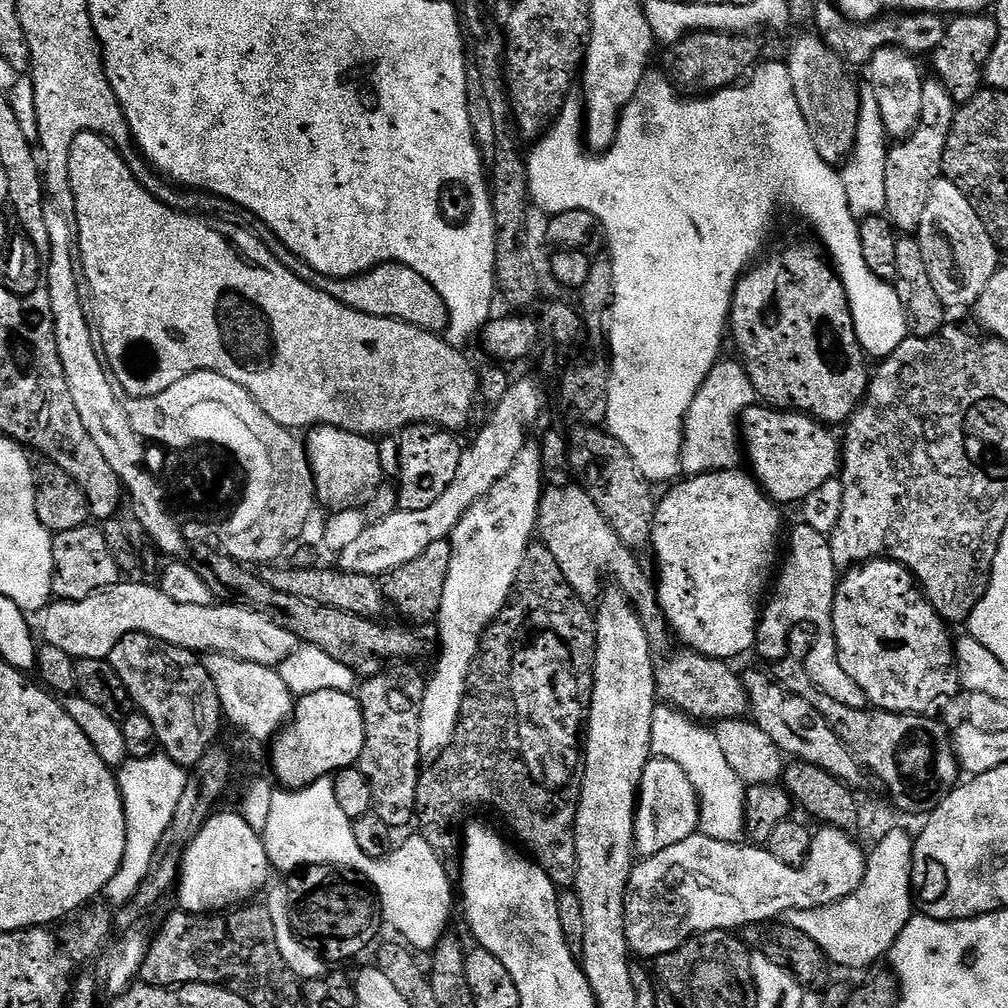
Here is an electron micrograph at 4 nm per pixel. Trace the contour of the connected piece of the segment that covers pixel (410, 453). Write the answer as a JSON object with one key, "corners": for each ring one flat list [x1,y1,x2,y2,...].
{"corners":[[411,424,399,433,401,446,401,474,398,479,399,511,417,512,434,506,442,494,460,473,462,444,455,440,453,433,436,424]]}

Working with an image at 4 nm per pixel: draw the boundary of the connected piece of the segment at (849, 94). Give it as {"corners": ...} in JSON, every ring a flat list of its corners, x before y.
{"corners":[[819,35,800,36,792,44,792,53,786,57,790,82,794,82,794,98,798,98,798,106,802,106,802,118,810,126,810,134,814,138,814,146,818,146,818,154,827,164,840,166,852,155,852,147,856,145,858,120,860,118,861,85,851,76,849,65,834,50,830,50]]}

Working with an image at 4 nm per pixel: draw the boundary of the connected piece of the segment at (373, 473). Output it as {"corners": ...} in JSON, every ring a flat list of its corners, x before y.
{"corners":[[322,424,307,433,306,447,308,449,308,461,312,467,312,477,316,487,316,499,319,507,328,508,329,513,338,511,354,511,363,509,367,503,374,498,386,479,383,474,382,465,379,462,379,446,371,436,359,436,350,430,335,428,329,424]]}

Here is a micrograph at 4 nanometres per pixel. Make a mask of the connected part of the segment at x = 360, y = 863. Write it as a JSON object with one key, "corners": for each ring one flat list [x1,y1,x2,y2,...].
{"corners":[[325,778,322,780,316,780,310,786,305,788,294,788,291,790,276,790,274,791,274,799,270,801,270,818,266,822,266,830,262,833,262,839,264,842,264,849,268,855,268,863,273,869,276,868,283,874,291,874,301,866,307,866,309,864,334,864,338,868,345,869,350,872,355,872,358,876,363,876,369,884,376,890,377,896,380,897,380,910,383,919,397,932,399,939,403,943,407,944,409,948,415,950,420,954,431,953,432,949,438,946,438,942,444,939,446,933,449,931,448,923,452,920,452,880,453,877,444,869,444,863,438,858,438,854,434,854,434,850,430,850,430,842,426,842,423,835,416,834,412,836,404,845,393,847,393,850,389,856,382,857,381,860,372,860,366,854,362,854,361,848,358,846,358,841,354,839,354,830,352,829,352,821,346,818,346,814,342,814,342,810,338,807,338,801,334,799,334,786,331,779]]}

